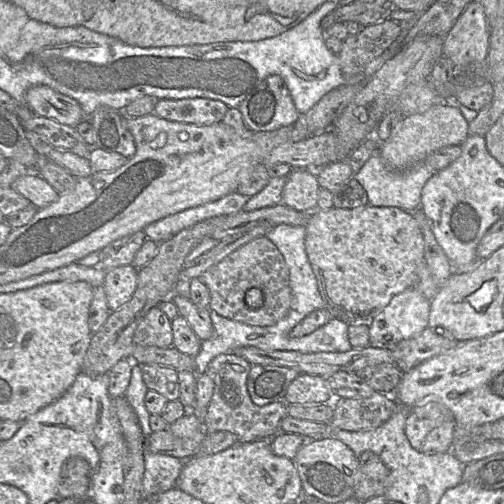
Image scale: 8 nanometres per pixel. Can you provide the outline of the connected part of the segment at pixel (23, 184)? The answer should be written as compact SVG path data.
M26 173L14 181L11 188L27 198L36 208L44 208L59 198L59 193L42 177Z

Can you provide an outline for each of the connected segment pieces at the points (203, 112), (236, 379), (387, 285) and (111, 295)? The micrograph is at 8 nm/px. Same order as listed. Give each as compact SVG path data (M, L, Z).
M208 98L160 99L153 113L169 121L210 126L222 122L228 109L225 103Z
M220 354L208 364L206 373L214 381L214 392L207 406L204 431L210 434L229 431L238 437L238 443L270 440L280 432L280 423L287 414L286 402L273 402L264 406L254 404L247 389L251 364L235 354Z
M369 204L353 209L314 210L305 224L305 249L318 282L324 308L348 325L367 325L393 296L411 288L414 273L424 259L424 237L413 213L398 207Z
M124 265L106 270L103 287L110 312L118 310L133 296L138 281L138 268Z

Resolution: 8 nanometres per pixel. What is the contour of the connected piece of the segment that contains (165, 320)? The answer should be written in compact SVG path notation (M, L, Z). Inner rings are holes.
M158 306L151 308L137 325L133 342L159 348L173 346L171 321Z

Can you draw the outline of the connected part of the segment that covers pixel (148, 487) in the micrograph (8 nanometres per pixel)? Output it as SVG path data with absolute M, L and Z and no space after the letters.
M145 451L143 498L154 499L176 485L185 460Z

